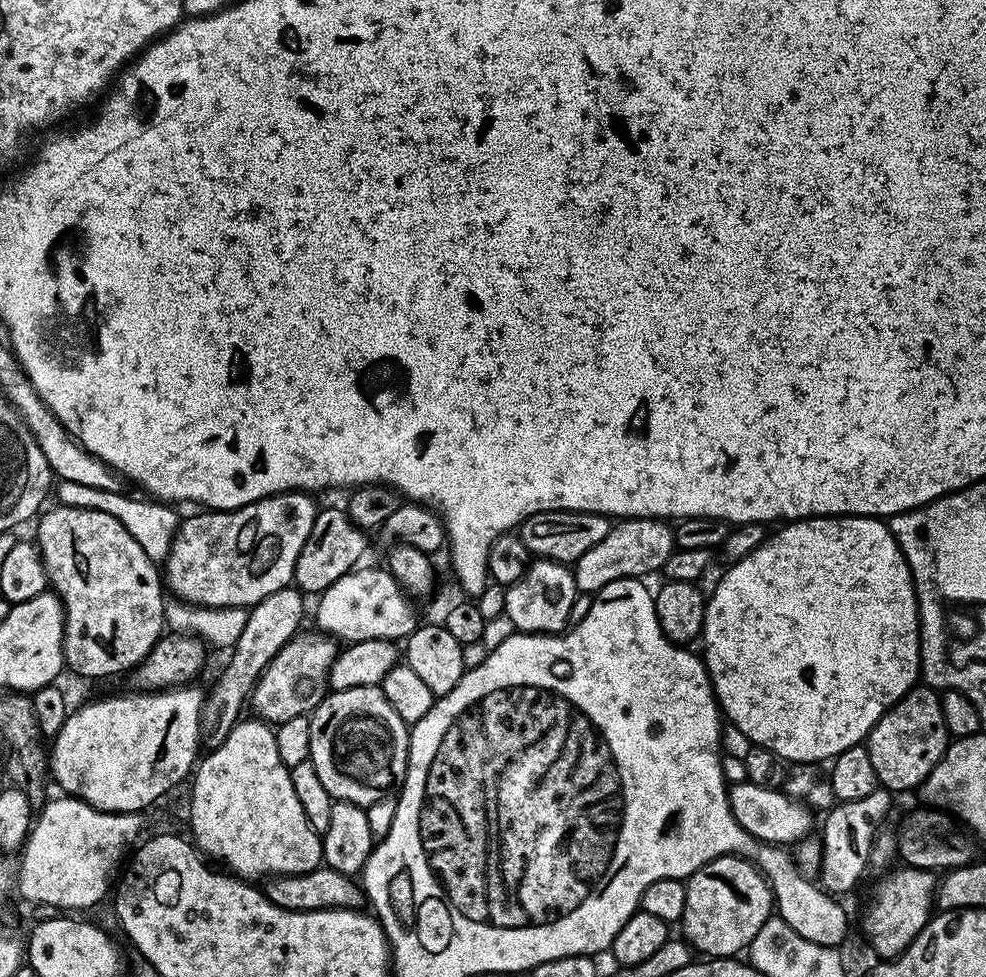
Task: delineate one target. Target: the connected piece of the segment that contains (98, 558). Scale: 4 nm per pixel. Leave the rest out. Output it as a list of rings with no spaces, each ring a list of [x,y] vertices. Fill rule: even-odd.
[[[65,504],[55,507],[49,507],[35,521],[37,524],[34,543],[44,559],[44,573],[48,575],[51,591],[60,597],[60,603],[64,606],[65,665],[69,669],[73,668],[80,676],[116,676],[119,672],[131,673],[162,639],[166,628],[166,588],[162,583],[161,569],[157,561],[151,560],[146,550],[142,550],[142,546],[134,542],[134,534],[130,534],[130,530],[126,530],[126,526],[122,526],[122,522],[114,518],[114,514]]]

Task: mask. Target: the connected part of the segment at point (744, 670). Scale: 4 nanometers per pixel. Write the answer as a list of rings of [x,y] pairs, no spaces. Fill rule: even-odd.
[[[813,516],[807,520],[785,523],[777,532],[773,531],[746,558],[736,564],[729,564],[723,570],[724,577],[716,584],[712,596],[707,597],[704,606],[704,652],[702,659],[716,691],[716,703],[727,723],[738,726],[753,746],[769,748],[785,762],[831,761],[842,750],[867,741],[868,732],[910,689],[917,687],[920,674],[920,607],[916,601],[916,587],[912,571],[892,537],[892,532],[883,519],[875,516]]]

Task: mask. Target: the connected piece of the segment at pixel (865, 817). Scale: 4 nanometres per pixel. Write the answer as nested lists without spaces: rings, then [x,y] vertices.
[[[877,786],[874,794],[858,798],[858,802],[840,802],[828,809],[824,820],[824,833],[819,833],[821,862],[818,869],[818,884],[826,892],[841,894],[848,892],[860,880],[864,870],[869,869],[868,858],[877,832],[881,831],[884,819],[892,808],[893,793]]]

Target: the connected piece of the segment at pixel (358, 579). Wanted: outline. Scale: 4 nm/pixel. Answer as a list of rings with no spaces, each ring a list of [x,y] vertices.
[[[357,567],[334,582],[319,597],[315,627],[321,633],[342,639],[342,642],[382,638],[393,642],[403,641],[418,627],[416,612],[392,573],[380,568]]]

